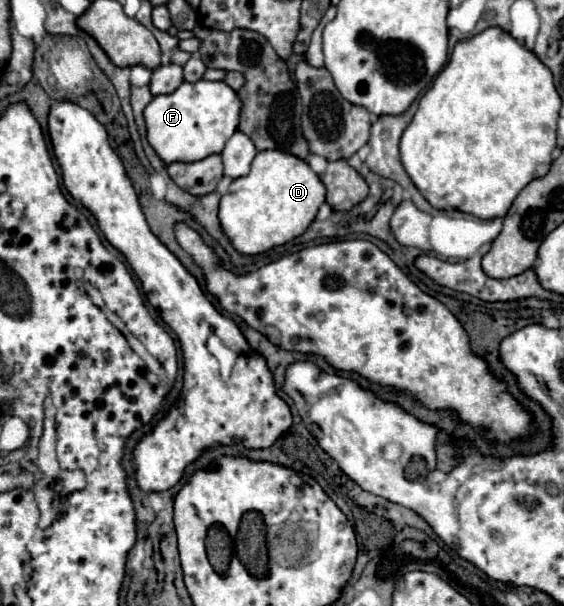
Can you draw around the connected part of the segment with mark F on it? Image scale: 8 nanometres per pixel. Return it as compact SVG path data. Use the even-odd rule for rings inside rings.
M197 80L197 82L183 82L175 92L155 96L147 108L145 108L145 122L147 122L147 138L149 144L155 148L159 158L165 164L171 162L197 162L201 158L207 158L209 154L219 154L225 146L225 142L233 136L239 124L239 112L241 112L241 100L237 92L227 86L225 82L209 82L209 80Z

